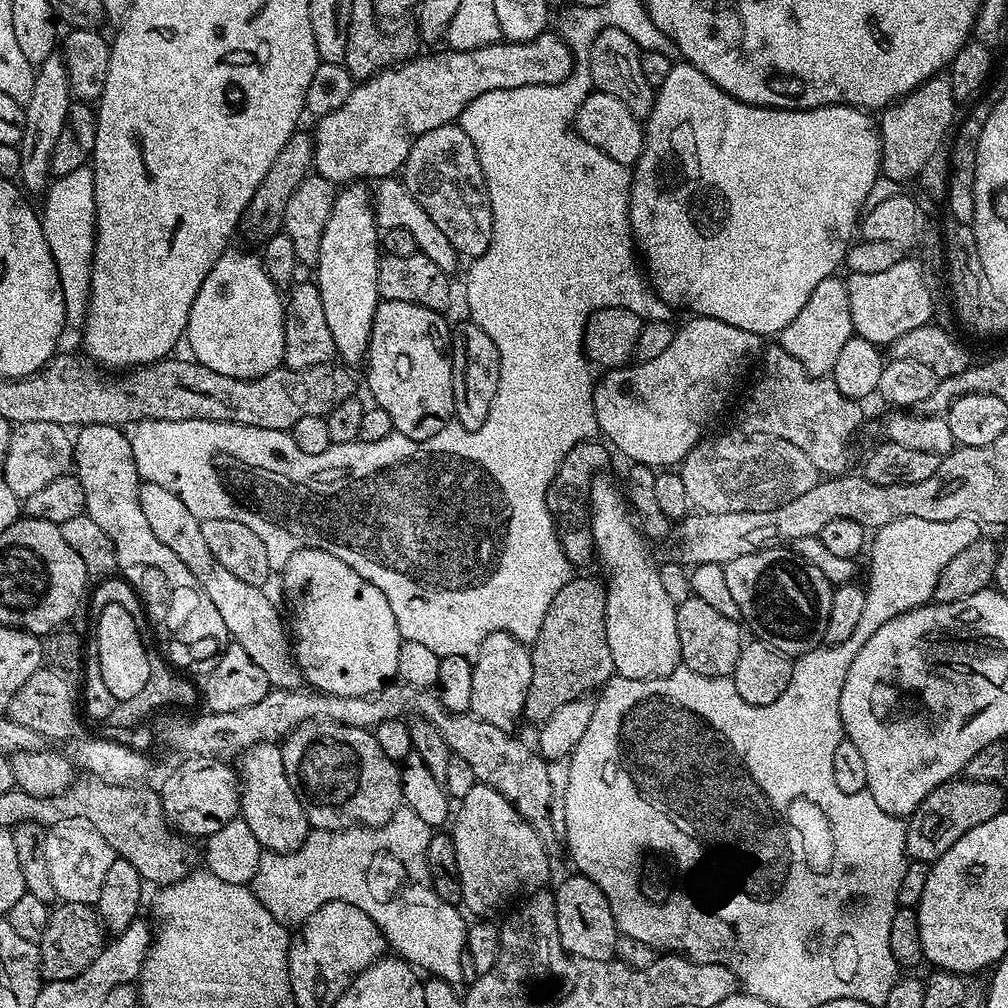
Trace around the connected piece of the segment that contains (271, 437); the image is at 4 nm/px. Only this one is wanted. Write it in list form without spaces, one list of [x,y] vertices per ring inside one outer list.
[[[580,62],[572,69],[572,73],[562,82],[550,86],[518,86],[514,90],[490,90],[490,94],[482,94],[462,110],[459,118],[461,130],[474,142],[474,150],[478,154],[478,162],[482,166],[482,174],[486,178],[486,186],[490,194],[492,207],[492,237],[490,246],[482,255],[475,257],[468,268],[468,277],[464,280],[464,300],[468,303],[467,315],[472,323],[490,334],[490,342],[498,346],[500,355],[500,377],[498,378],[498,394],[494,394],[494,402],[490,406],[490,414],[478,430],[466,430],[458,423],[447,424],[434,438],[411,440],[402,433],[393,430],[382,442],[366,442],[358,439],[352,444],[331,444],[322,454],[302,454],[298,444],[294,442],[291,431],[262,430],[258,426],[238,426],[230,422],[210,422],[209,420],[141,420],[131,433],[134,462],[138,466],[141,481],[166,486],[166,490],[178,494],[190,514],[202,520],[210,518],[231,518],[234,522],[242,522],[242,526],[250,526],[258,538],[262,538],[262,546],[266,546],[266,555],[270,557],[270,566],[274,570],[282,570],[286,562],[298,550],[321,548],[334,558],[346,562],[348,568],[353,568],[357,576],[366,578],[382,594],[386,594],[386,602],[390,602],[390,610],[394,610],[394,618],[400,627],[400,635],[410,642],[422,642],[422,646],[434,650],[441,656],[475,657],[482,642],[495,632],[508,632],[517,636],[523,644],[531,645],[538,638],[538,630],[542,630],[542,618],[546,618],[546,610],[550,610],[550,602],[554,602],[554,594],[566,586],[566,582],[574,575],[572,563],[566,558],[564,547],[560,544],[560,533],[548,509],[548,488],[564,456],[578,442],[593,439],[597,435],[596,411],[592,401],[594,387],[593,377],[588,377],[590,361],[584,355],[584,327],[588,317],[596,315],[603,308],[625,308],[631,312],[639,312],[645,321],[668,320],[670,306],[656,295],[647,275],[642,271],[637,249],[634,247],[632,227],[628,217],[628,187],[632,184],[632,174],[627,164],[614,162],[610,154],[598,150],[598,146],[590,146],[576,132],[574,121],[576,112],[586,102],[586,98],[594,91],[592,75],[588,72],[587,63]]]

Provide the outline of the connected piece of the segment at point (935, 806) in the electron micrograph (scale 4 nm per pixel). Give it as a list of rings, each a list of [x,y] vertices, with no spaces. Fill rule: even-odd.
[[[967,778],[948,780],[942,786],[930,790],[926,798],[912,811],[906,820],[906,851],[913,861],[937,860],[962,834],[970,834],[974,826],[990,822],[999,812],[1005,811],[1004,792],[1000,784],[978,782]]]

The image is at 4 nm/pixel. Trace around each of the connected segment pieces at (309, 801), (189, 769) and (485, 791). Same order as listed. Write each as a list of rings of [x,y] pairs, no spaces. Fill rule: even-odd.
[[[303,724],[284,737],[280,744],[280,753],[282,766],[286,766],[286,778],[290,778],[290,790],[294,790],[313,829],[338,832],[341,828],[357,826],[379,828],[401,807],[402,786],[397,761],[386,758],[375,735],[367,728],[341,724]]]
[[[184,756],[181,764],[158,788],[160,805],[172,831],[189,838],[214,835],[226,822],[240,816],[240,782],[238,772],[227,759],[218,756]]]
[[[478,782],[474,790],[470,790],[470,794],[459,801],[457,808],[460,809],[457,812],[455,809],[450,835],[454,842],[455,873],[460,882],[460,898],[469,913],[491,913],[488,912],[491,908],[496,908],[507,900],[515,901],[547,885],[544,884],[548,880],[545,841],[532,825],[520,817],[512,803],[498,794],[498,790]]]

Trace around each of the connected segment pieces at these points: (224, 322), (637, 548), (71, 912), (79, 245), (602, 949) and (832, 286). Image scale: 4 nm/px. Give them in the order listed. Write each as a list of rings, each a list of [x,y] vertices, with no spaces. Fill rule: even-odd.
[[[235,250],[225,252],[223,256],[218,258],[218,262],[214,262],[210,274],[206,274],[206,278],[194,298],[194,306],[190,306],[186,345],[188,344],[189,350],[192,351],[189,352],[191,359],[195,360],[197,364],[206,366],[218,374],[226,374],[230,378],[253,380],[262,374],[270,374],[270,370],[274,370],[284,364],[284,302],[285,297],[282,295],[281,289],[277,288],[276,283],[270,278],[270,274],[266,274],[263,259],[257,253],[255,256],[252,252],[235,252]]]
[[[601,474],[592,481],[592,489],[586,501],[590,509],[590,519],[592,521],[592,547],[594,549],[595,559],[600,560],[600,564],[604,567],[604,572],[608,575],[606,579],[606,642],[610,642],[610,658],[614,658],[614,666],[616,667],[616,676],[625,676],[626,678],[634,678],[635,680],[649,680],[650,678],[662,678],[668,676],[676,668],[681,667],[680,647],[678,646],[678,622],[676,621],[676,604],[670,602],[670,598],[666,595],[666,590],[662,586],[662,578],[660,577],[660,569],[657,561],[652,561],[652,556],[648,553],[649,545],[646,543],[645,537],[642,535],[637,521],[634,519],[633,513],[630,511],[630,505],[626,499],[625,493],[619,487],[616,488],[607,480],[607,475]]]
[[[60,902],[49,911],[46,934],[38,943],[43,979],[45,981],[69,980],[82,974],[82,970],[86,970],[86,966],[90,966],[94,958],[98,958],[98,954],[104,949],[106,943],[106,929],[101,924],[93,905]]]
[[[91,167],[70,170],[70,174],[55,177],[42,199],[44,212],[42,208],[40,225],[54,254],[54,266],[58,266],[68,320],[80,322],[88,311],[88,296],[92,293],[92,251],[96,245],[96,207]]]
[[[571,874],[554,888],[556,913],[558,914],[558,938],[560,947],[569,957],[590,962],[610,960],[616,954],[618,929],[610,910],[610,902],[602,890],[590,878]]]
[[[833,274],[827,276],[822,282],[818,282],[818,286],[814,286],[814,294],[810,294],[809,300],[806,301],[806,306],[802,306],[802,310],[798,310],[794,319],[778,332],[778,336],[780,336],[779,347],[784,348],[786,354],[798,358],[798,362],[802,362],[802,366],[811,376],[827,377],[831,373],[834,362],[838,362],[838,354],[842,350],[842,346],[846,346],[848,339],[854,335],[852,319],[850,318],[848,286],[843,279],[839,280],[838,277],[839,275]]]

